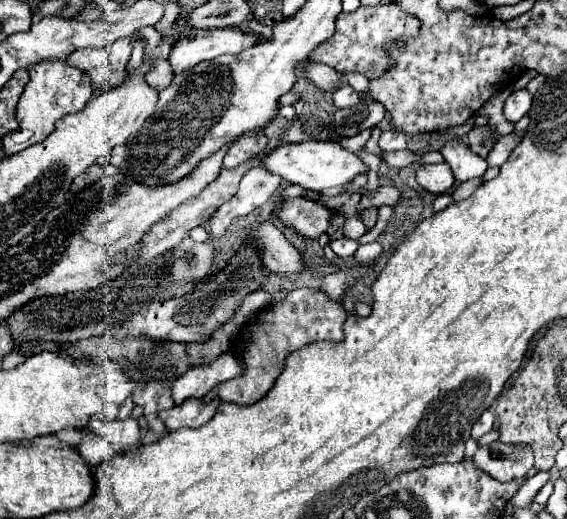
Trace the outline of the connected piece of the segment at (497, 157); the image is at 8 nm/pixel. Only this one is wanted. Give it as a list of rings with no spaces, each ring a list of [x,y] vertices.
[[[508,134],[504,138],[500,138],[492,150],[492,154],[488,154],[488,166],[502,166],[506,162],[506,158],[510,156],[510,152],[516,148],[516,144],[520,142],[522,134]]]

